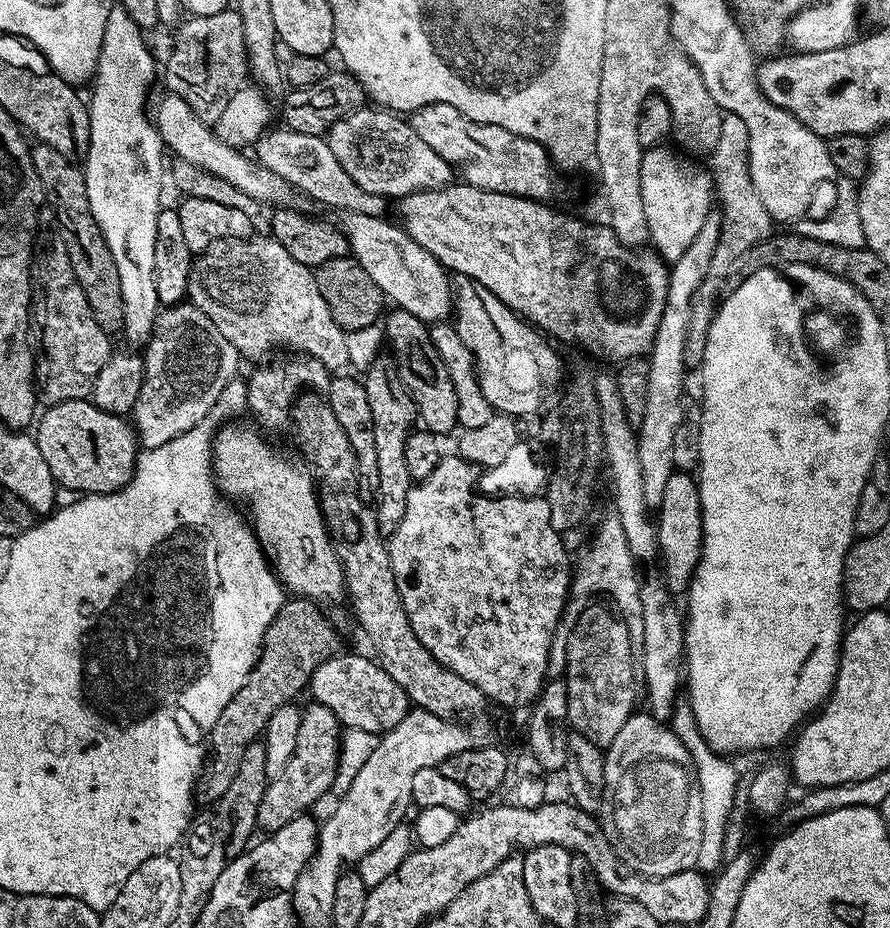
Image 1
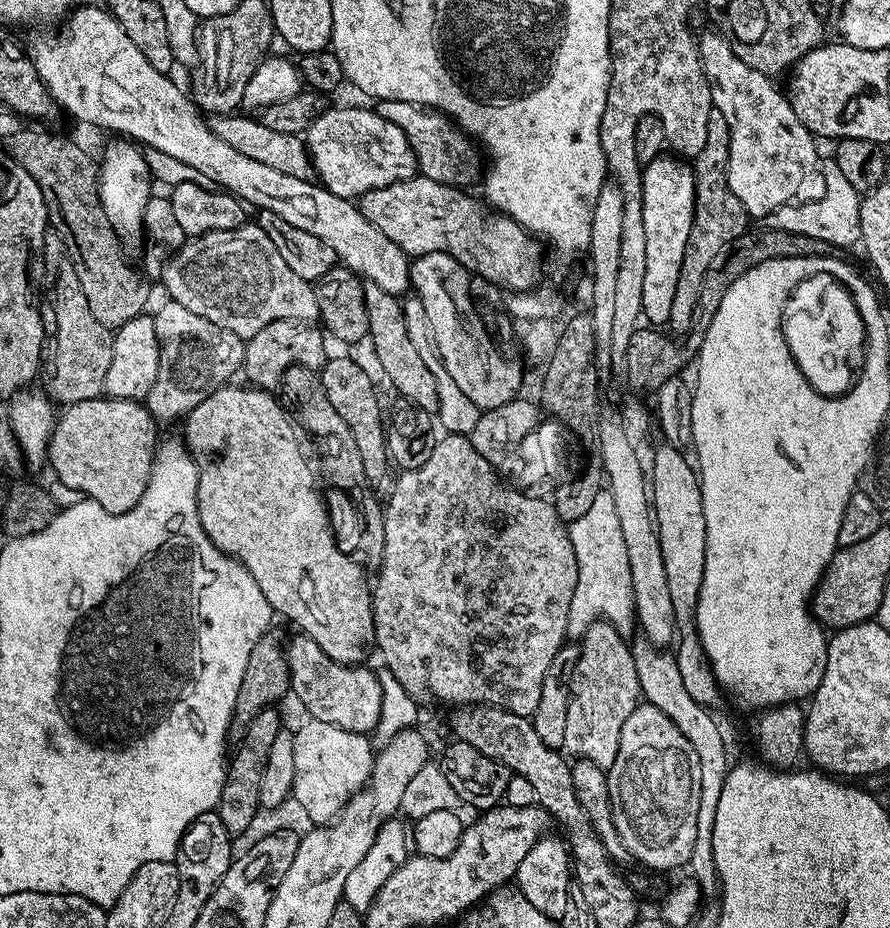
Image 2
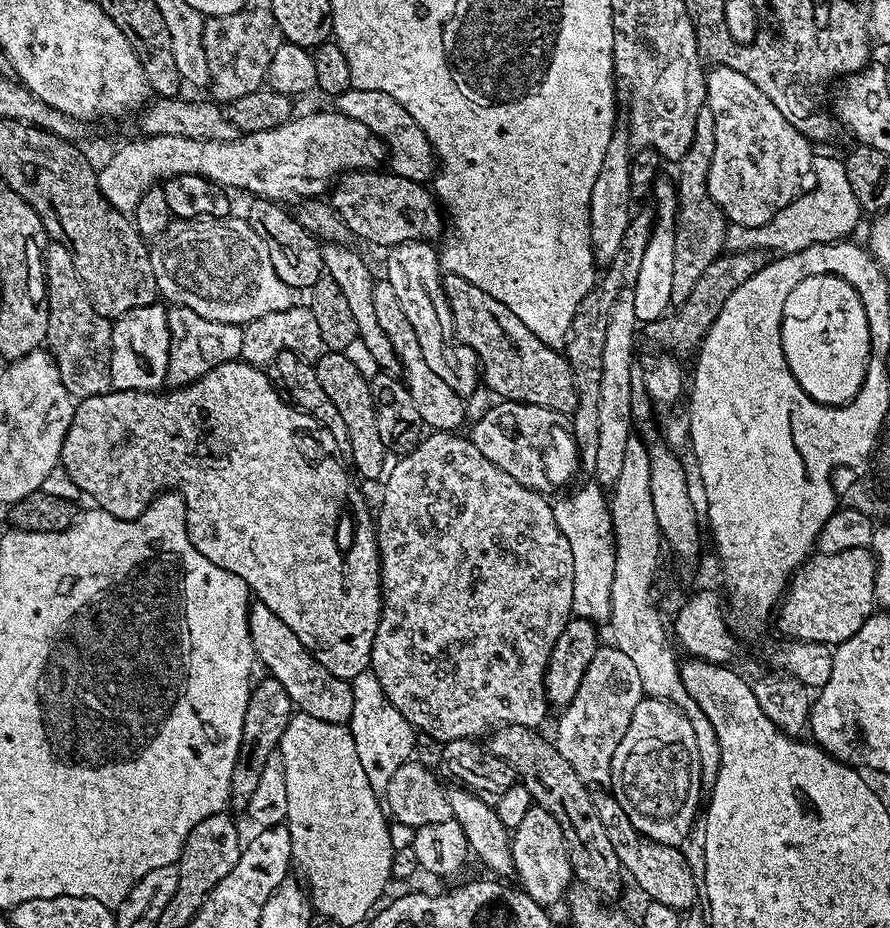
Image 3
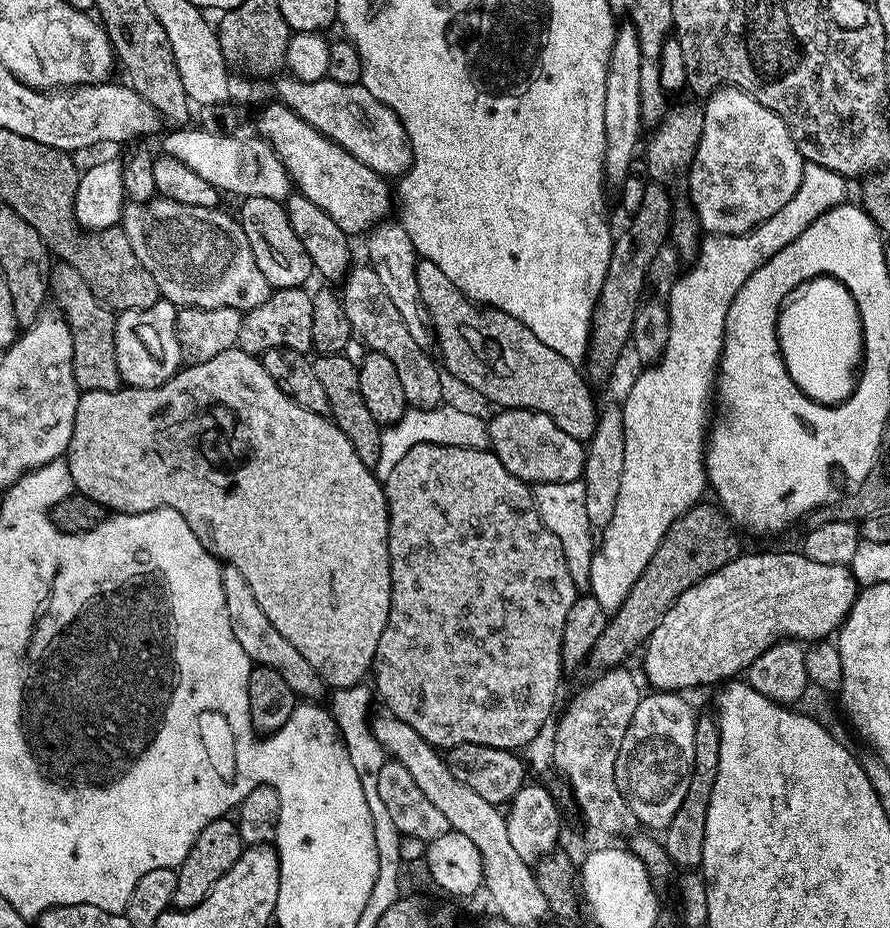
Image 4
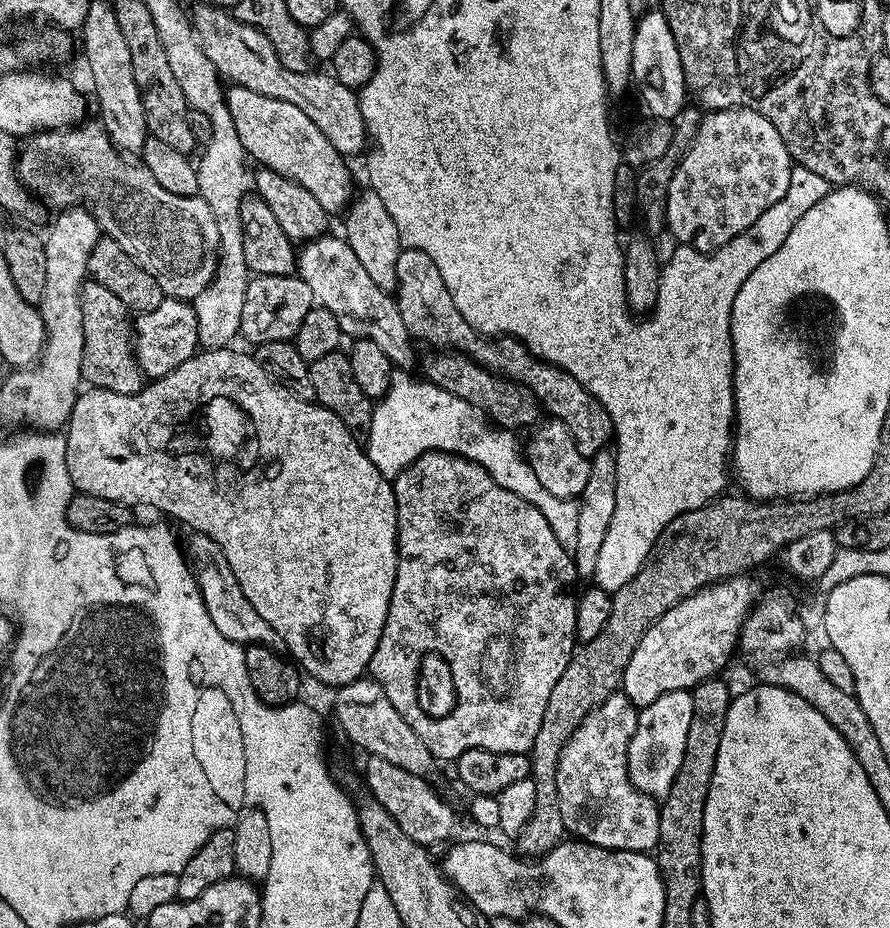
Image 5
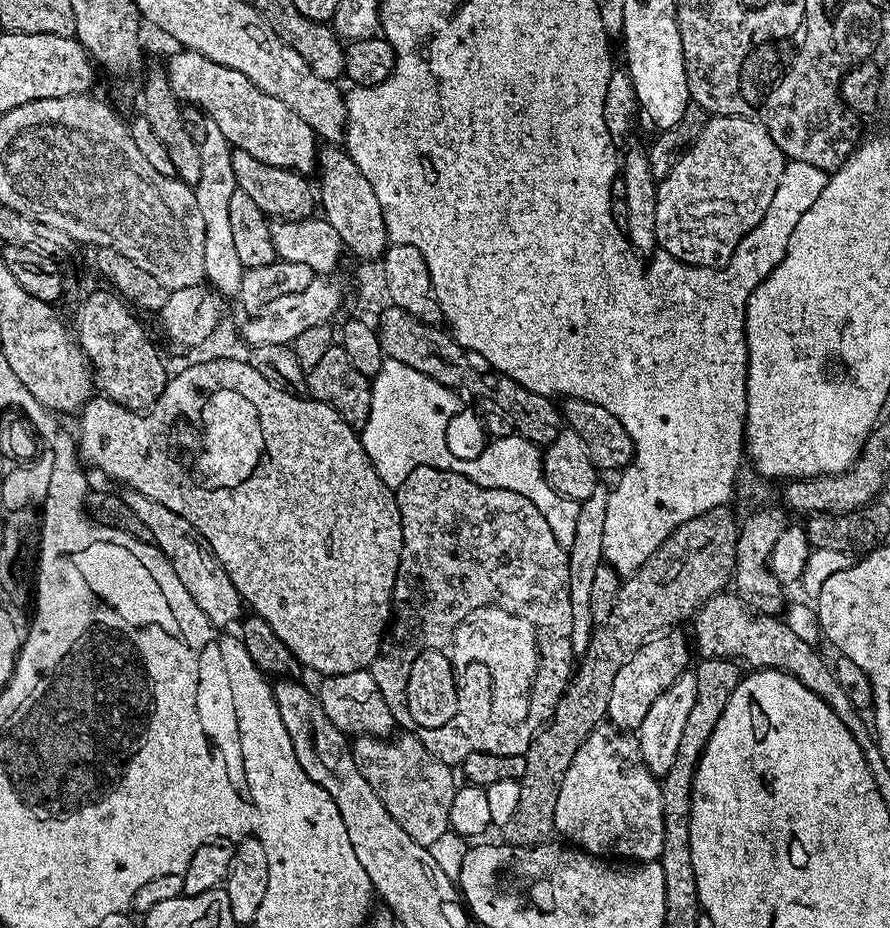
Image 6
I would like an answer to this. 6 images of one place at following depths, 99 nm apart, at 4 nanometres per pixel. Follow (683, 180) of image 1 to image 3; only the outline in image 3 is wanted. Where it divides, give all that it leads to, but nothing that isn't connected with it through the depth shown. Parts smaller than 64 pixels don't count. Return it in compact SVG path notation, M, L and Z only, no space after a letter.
M657 179L653 185L652 198L656 200L656 219L653 221L652 235L646 244L646 253L642 254L641 269L631 289L634 294L634 314L637 323L648 324L668 314L671 309L672 275L674 274L674 234L676 233L677 192L671 180Z

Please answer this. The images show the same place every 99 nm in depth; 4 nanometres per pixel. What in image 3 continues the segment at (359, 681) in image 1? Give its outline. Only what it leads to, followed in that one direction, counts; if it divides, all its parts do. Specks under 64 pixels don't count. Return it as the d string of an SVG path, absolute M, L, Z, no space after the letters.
M259 602L253 603L248 610L248 629L252 639L252 648L256 652L256 660L268 667L267 675L271 679L282 682L286 686L286 694L290 694L293 705L303 715L310 718L322 718L322 722L334 722L335 724L347 725L351 718L351 711L354 708L354 694L351 683L326 670L307 652L298 642L298 634L286 626L270 610L270 606Z

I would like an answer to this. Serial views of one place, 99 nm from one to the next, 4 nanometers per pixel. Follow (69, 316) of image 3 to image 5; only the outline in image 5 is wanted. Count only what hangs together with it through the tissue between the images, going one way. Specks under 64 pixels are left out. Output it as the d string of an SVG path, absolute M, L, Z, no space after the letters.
M85 279L80 290L82 302L82 370L80 379L85 385L114 390L114 394L134 394L146 383L136 361L134 347L134 320L128 307L112 291L97 280Z

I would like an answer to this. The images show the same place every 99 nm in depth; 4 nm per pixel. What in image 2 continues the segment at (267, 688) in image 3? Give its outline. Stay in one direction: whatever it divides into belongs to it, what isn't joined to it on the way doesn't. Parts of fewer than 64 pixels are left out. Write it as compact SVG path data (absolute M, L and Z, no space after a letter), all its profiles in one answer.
M273 706L254 714L254 718L250 718L250 722L244 727L244 731L239 737L241 740L240 745L236 748L236 753L233 756L231 753L230 759L227 761L218 811L222 818L222 826L226 826L229 834L246 831L251 826L256 812L261 811L258 786L262 782L266 754L270 754L270 745L273 744L278 733L282 731L280 710L279 707Z

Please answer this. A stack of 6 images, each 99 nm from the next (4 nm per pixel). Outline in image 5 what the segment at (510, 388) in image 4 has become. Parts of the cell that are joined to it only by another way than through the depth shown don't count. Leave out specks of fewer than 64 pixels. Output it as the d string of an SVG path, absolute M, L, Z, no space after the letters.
M410 247L401 250L398 254L396 275L398 283L394 299L398 310L402 314L402 322L406 322L406 330L412 335L413 341L420 343L421 340L422 343L428 344L424 346L431 346L436 350L462 352L466 356L471 356L483 368L496 373L497 376L504 376L508 380L516 381L517 384L525 384L536 395L536 400L539 402L541 409L551 419L560 420L562 426L566 426L566 430L570 430L570 438L574 438L574 446L578 446L578 450L582 450L584 456L589 458L597 456L598 453L609 447L608 443L613 443L612 414L609 409L604 407L604 401L594 398L594 394L590 394L586 390L586 386L582 386L582 382L578 382L578 378L566 374L566 370L556 368L553 364L545 361L537 360L523 344L515 339L500 338L495 340L485 338L480 333L475 332L470 326L470 322L466 322L466 318L462 318L462 310L458 310L458 306L454 306L454 298L450 298L450 290L446 290L446 282L442 282L442 274L438 274L438 266L434 266L434 261L427 254L422 254L422 250Z

